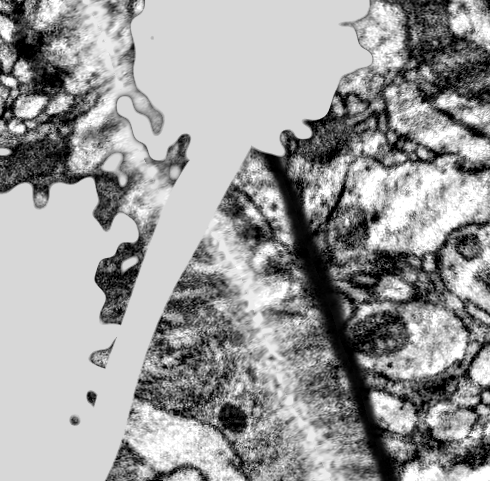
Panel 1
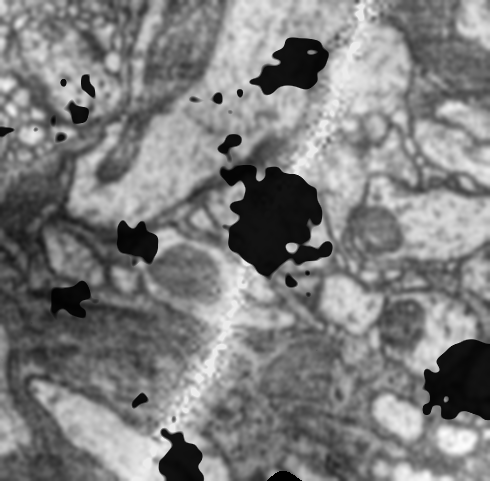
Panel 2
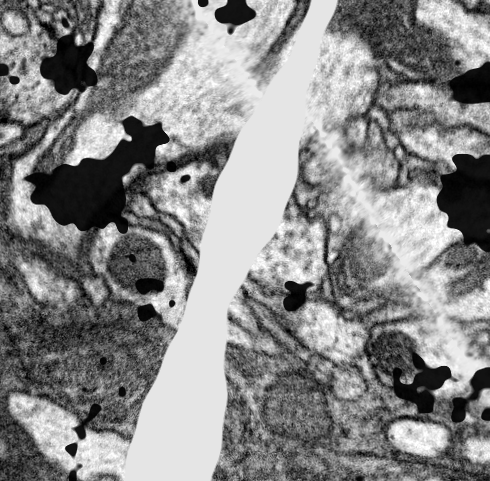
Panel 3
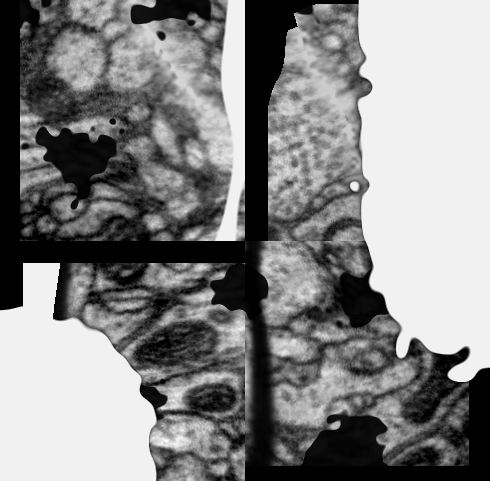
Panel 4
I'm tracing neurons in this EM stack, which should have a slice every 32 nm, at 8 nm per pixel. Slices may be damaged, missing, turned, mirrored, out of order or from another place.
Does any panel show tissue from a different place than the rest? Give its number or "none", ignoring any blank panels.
4

